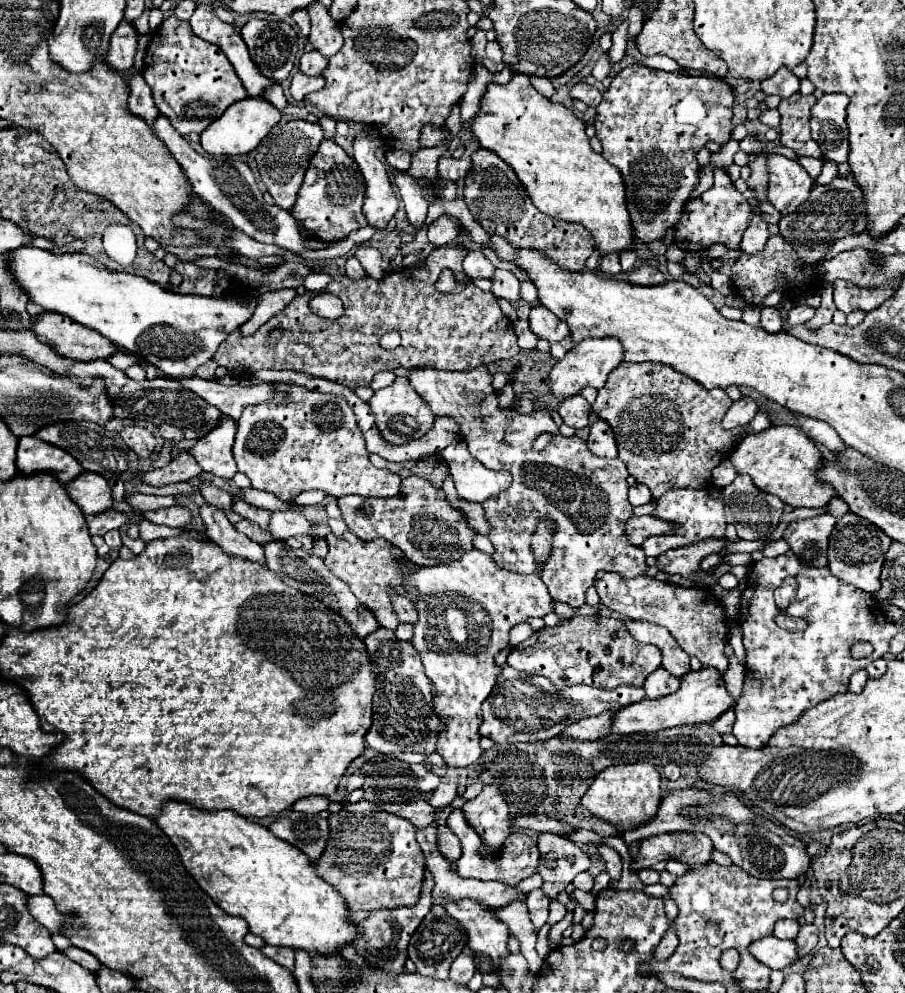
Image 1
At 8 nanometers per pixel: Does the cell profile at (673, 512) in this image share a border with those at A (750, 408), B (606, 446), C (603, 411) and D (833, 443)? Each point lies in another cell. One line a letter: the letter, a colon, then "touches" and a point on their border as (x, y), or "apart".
A: apart
B: apart
C: touches (680, 488)
D: apart

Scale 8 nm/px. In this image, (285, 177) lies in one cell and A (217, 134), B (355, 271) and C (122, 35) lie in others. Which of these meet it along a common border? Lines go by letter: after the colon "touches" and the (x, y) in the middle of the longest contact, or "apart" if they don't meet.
A: touches (267, 134)
B: apart
C: apart

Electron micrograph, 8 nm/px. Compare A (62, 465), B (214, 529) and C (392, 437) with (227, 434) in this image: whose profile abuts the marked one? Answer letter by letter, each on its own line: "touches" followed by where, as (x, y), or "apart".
A: apart
B: apart
C: apart

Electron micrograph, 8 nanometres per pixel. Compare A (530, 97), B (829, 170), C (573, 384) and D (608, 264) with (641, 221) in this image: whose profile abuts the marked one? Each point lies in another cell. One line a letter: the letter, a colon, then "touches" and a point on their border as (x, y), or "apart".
A: touches (624, 190)
B: apart
C: apart
D: apart

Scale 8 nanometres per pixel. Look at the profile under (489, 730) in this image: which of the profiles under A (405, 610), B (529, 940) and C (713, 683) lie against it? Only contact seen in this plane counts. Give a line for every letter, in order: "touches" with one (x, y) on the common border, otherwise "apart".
A: apart
B: apart
C: touches (629, 704)

